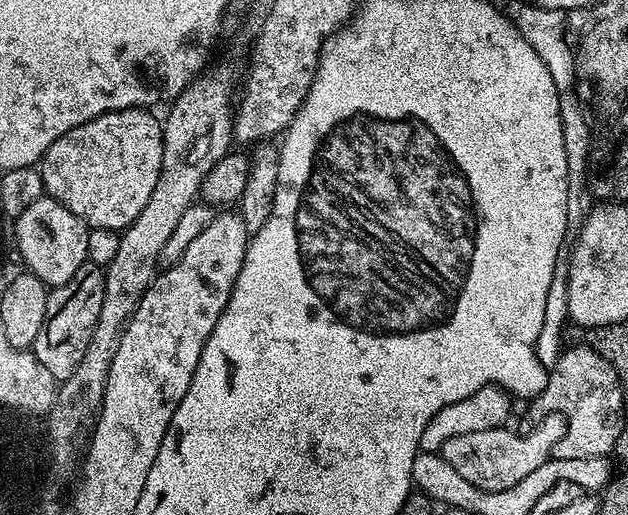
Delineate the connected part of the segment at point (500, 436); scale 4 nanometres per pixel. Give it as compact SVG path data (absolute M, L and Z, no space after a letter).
M560 411L543 414L542 424L527 435L517 435L505 426L484 429L480 432L463 433L448 437L440 454L464 481L485 491L507 491L516 481L524 481L532 469L551 458L556 441L566 436L566 417Z

